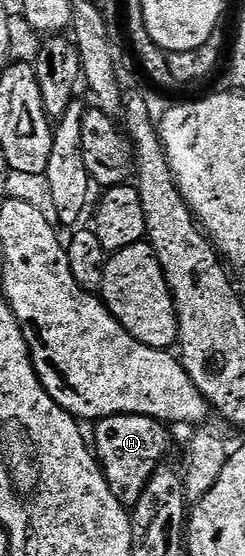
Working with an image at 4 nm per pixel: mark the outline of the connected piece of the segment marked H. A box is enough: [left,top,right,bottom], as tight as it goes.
[91,414,170,506]

